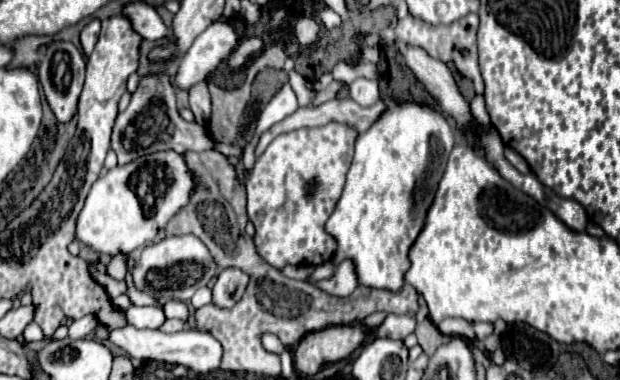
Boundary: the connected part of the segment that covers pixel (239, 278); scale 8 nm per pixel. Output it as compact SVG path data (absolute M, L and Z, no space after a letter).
M226 268L220 272L218 282L212 288L212 302L218 308L232 308L246 290L248 276L244 272L238 272L236 268Z

